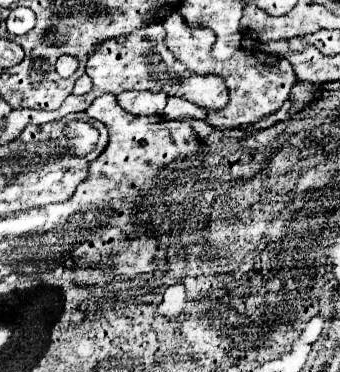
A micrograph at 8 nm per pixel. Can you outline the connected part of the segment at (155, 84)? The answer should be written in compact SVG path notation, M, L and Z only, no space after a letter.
M152 24L148 28L140 28L136 32L130 32L128 36L116 36L112 40L104 40L104 44L98 44L96 50L88 56L86 62L86 74L92 78L94 86L88 94L68 96L68 114L70 112L84 112L94 98L102 94L122 94L126 90L164 90L166 94L180 94L188 98L194 104L200 104L202 108L208 110L220 110L228 104L228 92L218 76L196 76L188 72L180 64L180 74L178 74L178 62L170 54L170 50L164 46L164 28L162 24Z

